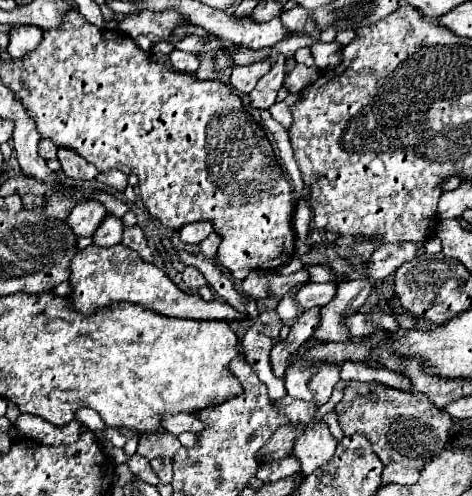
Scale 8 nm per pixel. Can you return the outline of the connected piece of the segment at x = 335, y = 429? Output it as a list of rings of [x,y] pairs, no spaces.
[[[336,411],[326,413],[326,415],[322,417],[322,421],[324,421],[324,423],[328,423],[328,427],[330,427],[332,435],[336,437],[336,441],[340,441],[340,439],[344,437],[344,431],[342,431],[342,429],[340,429],[340,425],[338,425],[338,415],[336,415]]]

